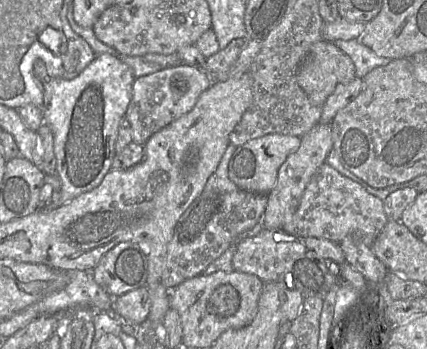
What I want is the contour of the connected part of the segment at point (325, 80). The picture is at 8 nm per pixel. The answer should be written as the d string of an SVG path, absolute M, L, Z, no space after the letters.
M321 40L314 43L297 72L297 81L310 101L323 106L338 84L356 77L351 58L334 42Z

